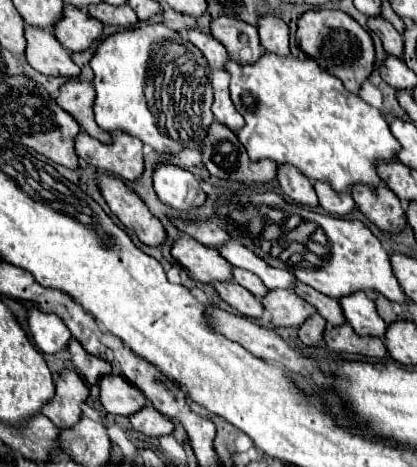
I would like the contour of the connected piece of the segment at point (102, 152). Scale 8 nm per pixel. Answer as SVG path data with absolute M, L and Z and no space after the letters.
M78 133L74 139L76 153L88 165L102 167L110 175L118 175L120 179L138 179L144 171L142 161L142 141L130 137L128 133L110 133L112 143L104 145L98 139L90 137L88 133Z

